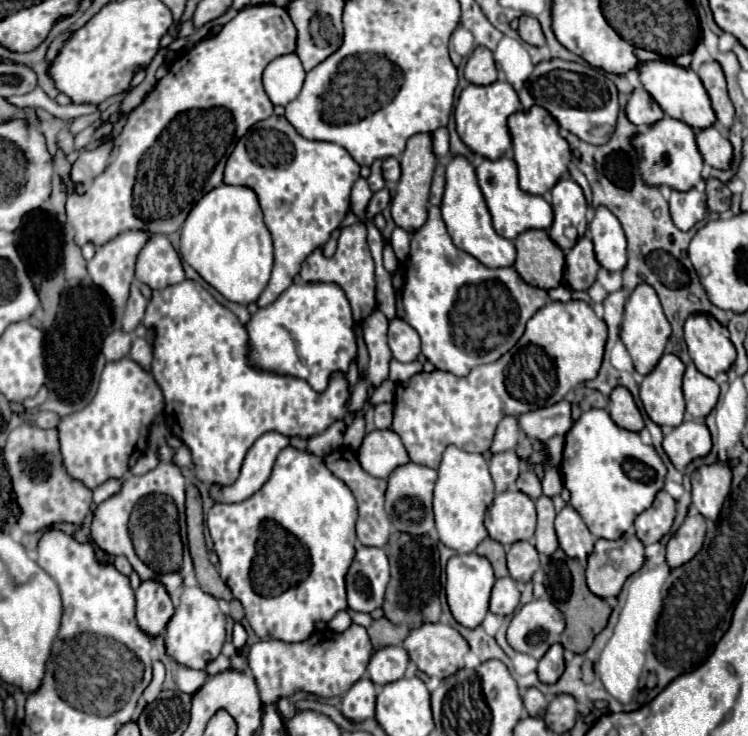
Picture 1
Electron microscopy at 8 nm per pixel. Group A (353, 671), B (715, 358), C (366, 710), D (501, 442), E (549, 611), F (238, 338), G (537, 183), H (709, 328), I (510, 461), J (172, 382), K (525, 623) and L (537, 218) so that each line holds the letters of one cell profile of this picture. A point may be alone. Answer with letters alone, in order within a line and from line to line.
A
B H
C
D
E K
F J
G
I
L

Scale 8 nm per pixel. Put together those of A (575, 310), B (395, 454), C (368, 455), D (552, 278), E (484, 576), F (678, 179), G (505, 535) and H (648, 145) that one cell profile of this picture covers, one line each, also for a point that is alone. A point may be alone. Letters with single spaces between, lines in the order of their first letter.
A
B C
D
E
F H
G

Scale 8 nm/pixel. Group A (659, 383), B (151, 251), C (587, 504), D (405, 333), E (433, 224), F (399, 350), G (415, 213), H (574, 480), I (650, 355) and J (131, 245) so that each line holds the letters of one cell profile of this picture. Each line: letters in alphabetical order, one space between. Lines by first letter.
A
B
C H
D F
E
G
I
J

